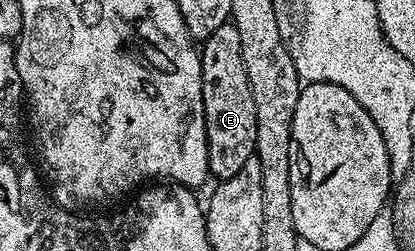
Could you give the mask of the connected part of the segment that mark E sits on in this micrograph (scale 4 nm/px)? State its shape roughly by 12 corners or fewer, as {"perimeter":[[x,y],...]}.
{"perimeter":[[231,23],[199,48],[208,170],[254,158],[254,97]]}

